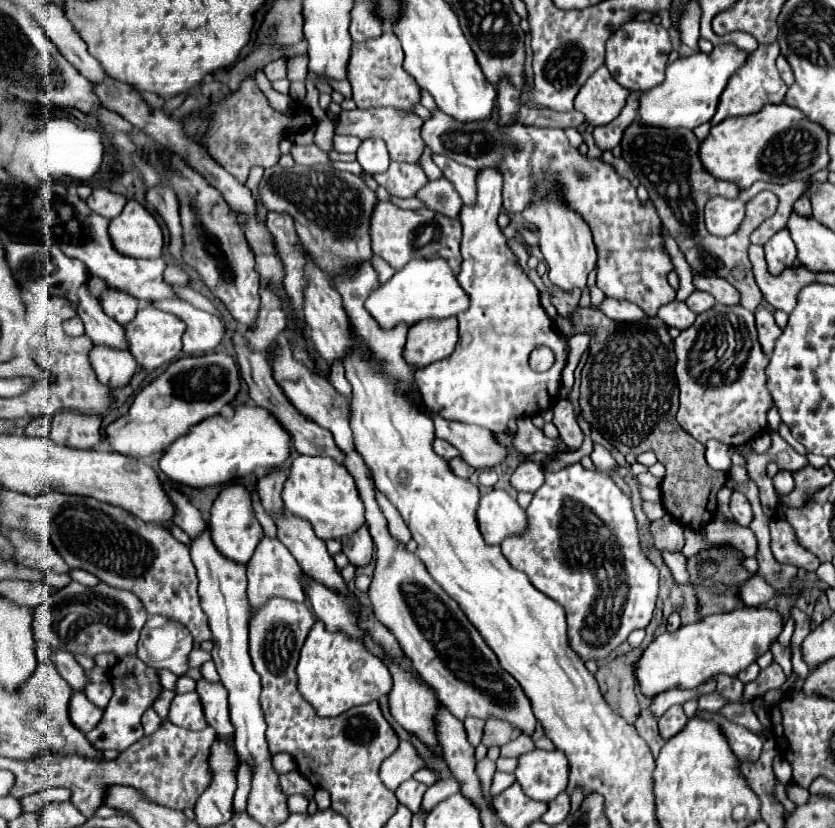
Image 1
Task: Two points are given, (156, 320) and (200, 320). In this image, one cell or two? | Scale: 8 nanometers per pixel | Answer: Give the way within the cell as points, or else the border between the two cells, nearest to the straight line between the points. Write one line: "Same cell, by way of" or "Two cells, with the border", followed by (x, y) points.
Two cells, with the border (152, 304), (153, 307), (172, 313), (174, 316), (179, 317), (181, 321), (185, 322), (186, 331), (182, 338), (183, 355)

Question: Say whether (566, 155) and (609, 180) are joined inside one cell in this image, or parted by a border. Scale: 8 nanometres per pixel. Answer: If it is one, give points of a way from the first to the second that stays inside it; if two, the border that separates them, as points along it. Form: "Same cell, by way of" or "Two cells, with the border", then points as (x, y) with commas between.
Same cell, by way of (608, 181)

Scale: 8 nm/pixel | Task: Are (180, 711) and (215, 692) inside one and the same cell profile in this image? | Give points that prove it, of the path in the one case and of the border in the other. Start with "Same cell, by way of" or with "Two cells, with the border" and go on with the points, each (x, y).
Two cells, with the border (195, 691), (197, 692), (197, 695), (199, 695), (200, 697), (201, 705), (208, 726)

